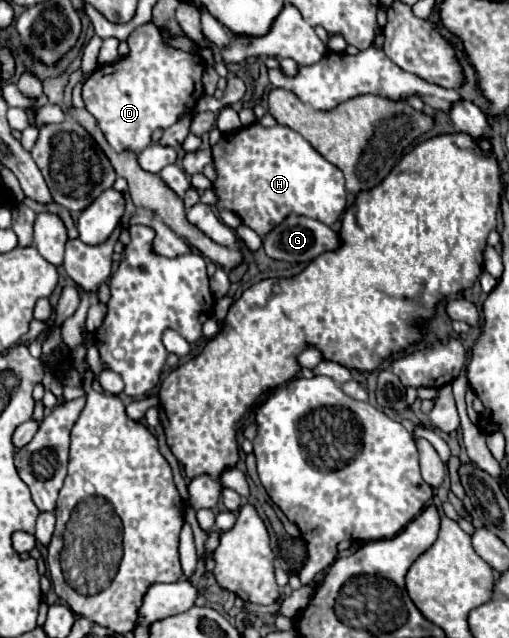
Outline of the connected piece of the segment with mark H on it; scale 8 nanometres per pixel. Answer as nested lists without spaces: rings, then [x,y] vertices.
[[[256,122],[252,126],[240,128],[238,132],[224,134],[220,142],[212,148],[212,156],[214,156],[214,168],[216,168],[216,180],[214,180],[216,208],[238,214],[242,222],[248,228],[252,228],[258,236],[266,236],[286,216],[292,216],[292,214],[308,216],[308,218],[324,222],[326,226],[332,226],[346,208],[346,190],[344,190],[342,170],[330,164],[326,158],[322,158],[298,132],[294,132],[288,126],[276,124],[272,128],[264,128]]]

